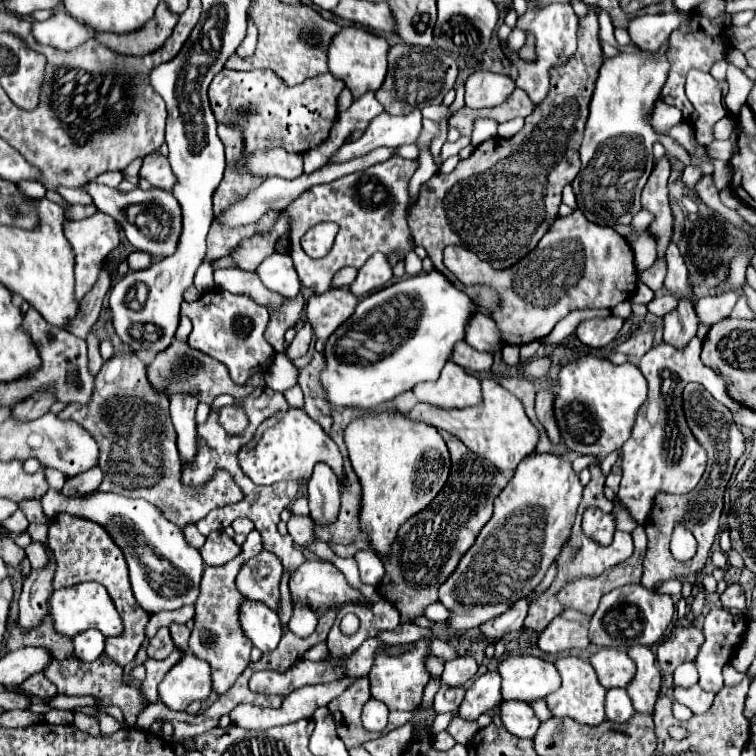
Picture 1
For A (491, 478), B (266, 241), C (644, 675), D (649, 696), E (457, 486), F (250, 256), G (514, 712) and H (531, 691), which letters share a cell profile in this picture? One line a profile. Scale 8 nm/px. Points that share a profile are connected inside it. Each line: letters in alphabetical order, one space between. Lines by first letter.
A E
B F
C D
G
H

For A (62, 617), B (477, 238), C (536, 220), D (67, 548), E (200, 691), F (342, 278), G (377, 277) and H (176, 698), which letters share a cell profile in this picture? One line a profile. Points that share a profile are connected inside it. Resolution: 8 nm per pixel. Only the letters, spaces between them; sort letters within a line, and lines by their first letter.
A
B C
D
E H
F
G

